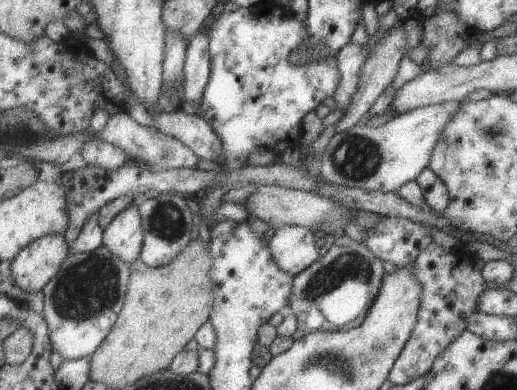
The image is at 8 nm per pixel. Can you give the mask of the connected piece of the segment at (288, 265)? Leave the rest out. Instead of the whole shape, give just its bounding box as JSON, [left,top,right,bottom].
[268,226,322,276]

